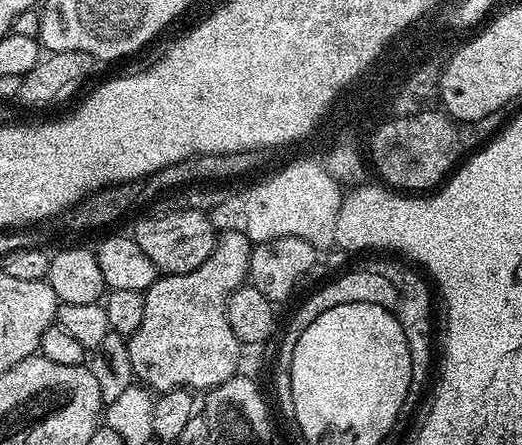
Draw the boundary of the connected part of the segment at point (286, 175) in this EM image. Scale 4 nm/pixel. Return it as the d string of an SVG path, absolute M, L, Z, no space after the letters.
M320 162L293 163L255 186L247 199L244 198L246 223L243 231L254 244L273 238L293 237L305 239L316 249L331 247L343 199L342 186L336 184Z

